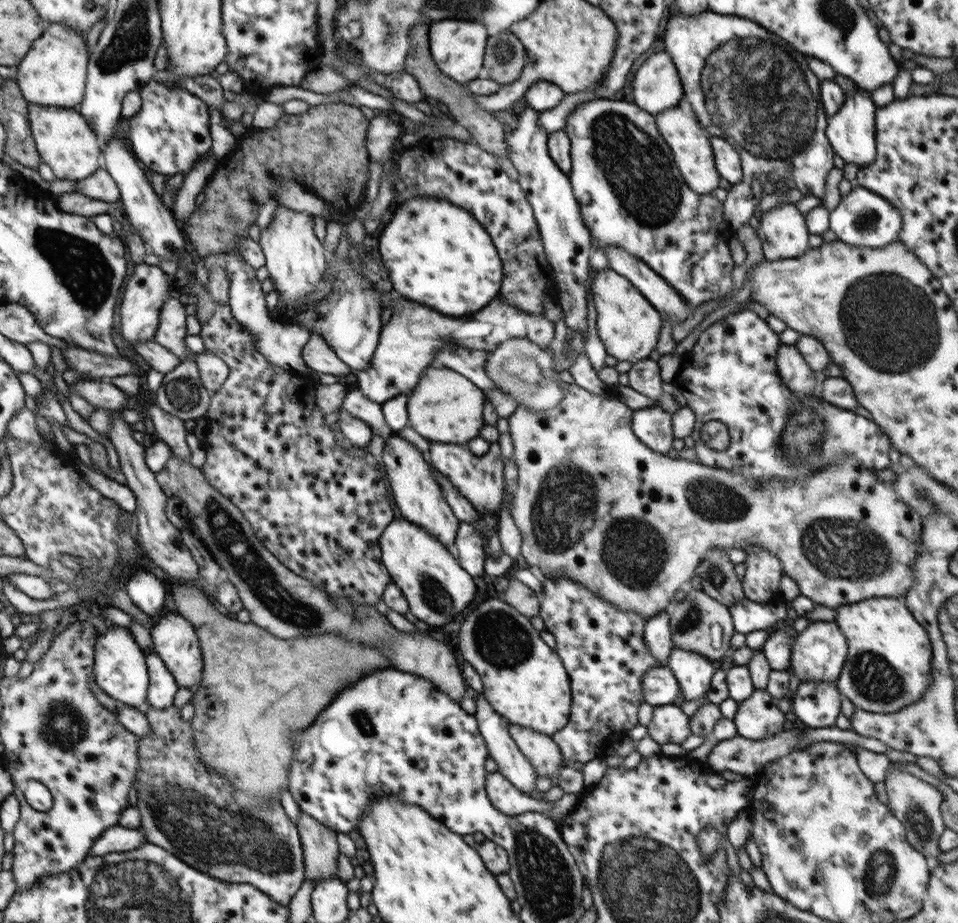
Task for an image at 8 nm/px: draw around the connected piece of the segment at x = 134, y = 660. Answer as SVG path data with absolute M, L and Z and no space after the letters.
M114 625L108 627L104 633L99 634L98 646L95 648L95 680L100 688L116 700L144 710L146 704L146 688L148 686L148 672L144 654L139 644L128 628Z

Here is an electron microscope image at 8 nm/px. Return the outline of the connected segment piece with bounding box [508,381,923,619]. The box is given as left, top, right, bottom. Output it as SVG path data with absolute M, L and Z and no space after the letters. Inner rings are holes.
M561 381L562 393L564 393L564 397L560 399L560 403L554 407L554 409L550 409L550 411L545 412L530 412L528 411L528 407L520 407L513 412L513 414L508 418L510 424L510 436L512 438L512 444L514 447L514 461L516 461L516 467L518 467L517 471L517 483L518 486L516 490L513 491L511 494L511 504L510 504L510 514L514 520L514 525L520 531L520 535L522 536L521 539L521 554L520 560L523 565L531 568L535 571L538 575L541 576L557 576L557 574L561 574L561 576L565 576L565 578L569 578L574 582L579 582L583 584L588 590L591 590L594 594L597 594L600 598L611 602L616 608L620 610L627 610L628 612L637 612L641 614L641 616L645 616L646 619L652 618L656 616L658 613L662 611L667 611L669 607L673 606L674 594L676 591L685 588L689 585L689 581L693 578L695 574L696 568L699 567L701 560L706 558L706 553L709 553L711 548L723 548L727 550L728 548L740 548L745 550L746 547L750 545L760 545L763 546L769 553L772 553L774 556L777 556L780 559L780 562L783 566L784 574L790 576L792 580L796 581L796 584L799 586L801 590L801 594L813 600L817 605L824 605L829 606L830 608L836 609L843 604L854 604L856 602L860 602L861 600L866 600L868 598L875 598L875 597L894 597L900 596L900 594L906 594L914 584L915 576L913 575L913 562L915 562L916 557L921 552L921 546L923 540L920 538L922 535L922 519L920 515L918 515L913 508L910 508L905 502L902 502L899 499L899 496L894 492L894 489L891 487L890 483L882 483L876 479L876 472L870 471L870 469L866 469L864 465L860 465L858 460L854 459L854 457L846 457L844 461L840 461L840 463L830 463L830 465L826 465L822 469L818 469L817 472L810 472L809 476L804 477L797 477L793 480L783 480L781 477L775 477L769 480L769 482L761 482L761 484L753 484L744 478L743 474L738 474L737 472L728 471L726 469L714 469L712 467L704 466L702 463L698 462L690 462L688 460L682 460L681 458L677 460L673 460L669 458L667 455L653 452L649 446L646 446L632 431L632 418L634 416L634 411L625 406L620 400L615 398L614 394L610 394L606 392L605 394L592 394L580 387L576 383L564 383Z

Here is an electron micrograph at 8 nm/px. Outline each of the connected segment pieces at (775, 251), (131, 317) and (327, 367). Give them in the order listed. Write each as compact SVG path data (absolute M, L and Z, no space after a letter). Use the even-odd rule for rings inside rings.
M782 202L763 212L757 235L768 261L802 256L810 248L805 216L794 203Z
M136 264L134 273L125 286L124 299L120 304L121 333L130 345L154 340L160 322L160 313L168 296L168 276L160 270L160 265Z
M312 333L308 342L303 346L302 358L307 366L318 374L340 377L345 374L355 374L334 349L326 342L326 339L318 333Z

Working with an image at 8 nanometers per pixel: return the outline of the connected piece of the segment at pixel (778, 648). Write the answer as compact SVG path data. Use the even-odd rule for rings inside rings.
M784 625L781 629L772 629L768 640L760 648L767 658L770 669L788 671L793 644L790 630L784 630Z

